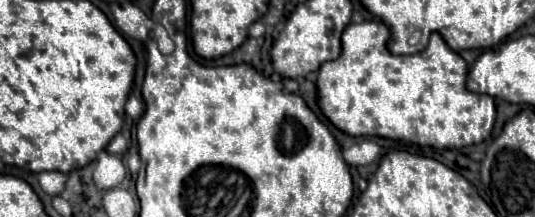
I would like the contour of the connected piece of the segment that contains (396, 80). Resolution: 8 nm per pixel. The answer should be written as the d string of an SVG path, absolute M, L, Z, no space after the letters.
M379 20L351 24L343 32L341 56L325 62L319 68L317 76L319 106L323 114L339 130L351 136L383 136L433 148L463 148L487 140L495 124L495 100L493 96L467 90L467 62L447 46L443 36L439 32L433 32L423 52L403 56L389 52L389 38L389 28Z

